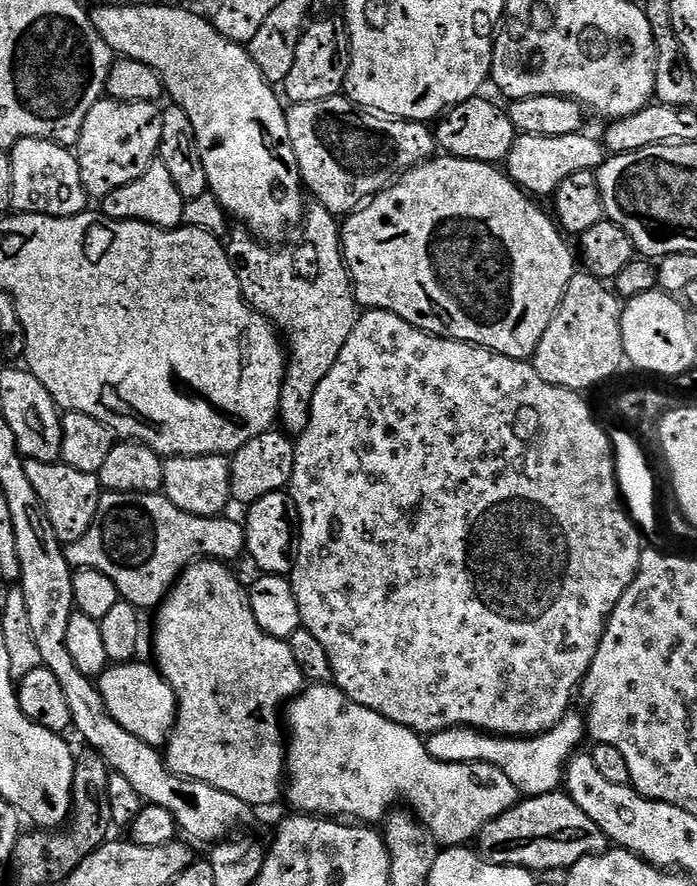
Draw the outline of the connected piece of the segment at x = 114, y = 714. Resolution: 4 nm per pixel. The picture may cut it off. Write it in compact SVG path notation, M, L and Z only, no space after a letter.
M140 663L112 664L100 673L98 687L110 718L114 718L122 730L134 734L134 738L142 738L142 742L160 746L167 741L176 722L176 695L151 663Z

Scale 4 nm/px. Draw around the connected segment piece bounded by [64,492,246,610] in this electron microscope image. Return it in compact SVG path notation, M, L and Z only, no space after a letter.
M104 492L98 502L98 514L94 514L90 530L86 530L86 534L82 534L78 542L65 547L64 557L73 569L89 568L106 574L106 578L110 578L119 590L121 600L133 604L137 610L155 610L164 603L180 573L193 561L207 558L233 562L232 560L245 555L243 523L239 519L224 519L223 515L186 514L160 492Z

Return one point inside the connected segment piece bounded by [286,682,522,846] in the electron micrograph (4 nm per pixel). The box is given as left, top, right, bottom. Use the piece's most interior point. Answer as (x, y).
(343, 760)

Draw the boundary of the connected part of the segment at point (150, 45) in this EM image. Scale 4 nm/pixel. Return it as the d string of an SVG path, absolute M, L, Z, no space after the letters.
M100 4L91 9L90 15L94 30L102 34L102 42L106 42L117 57L150 66L150 70L160 75L170 100L172 96L171 103L186 110L194 126L202 166L206 166L208 191L215 194L225 213L233 221L241 220L244 223L241 225L261 242L283 241L283 236L301 223L306 211L306 189L300 178L298 158L294 158L285 105L262 70L254 66L247 47L218 34L209 17L207 20L172 4Z

